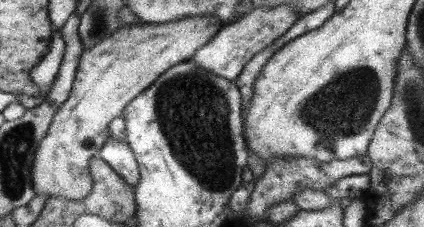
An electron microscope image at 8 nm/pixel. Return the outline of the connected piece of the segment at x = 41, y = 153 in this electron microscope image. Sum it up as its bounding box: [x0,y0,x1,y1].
[30,16,223,201]

